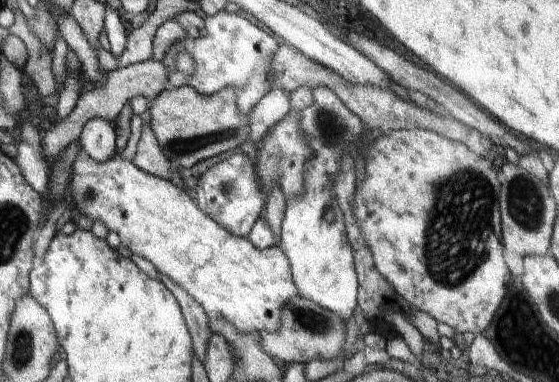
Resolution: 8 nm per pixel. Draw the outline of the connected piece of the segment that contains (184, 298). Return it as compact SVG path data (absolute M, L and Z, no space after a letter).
M160 273L158 279L174 295L193 342L193 353L198 357L200 362L204 361L208 339L210 339L211 335L208 327L208 318L204 309L184 289L180 289L178 285L174 285L166 275Z

